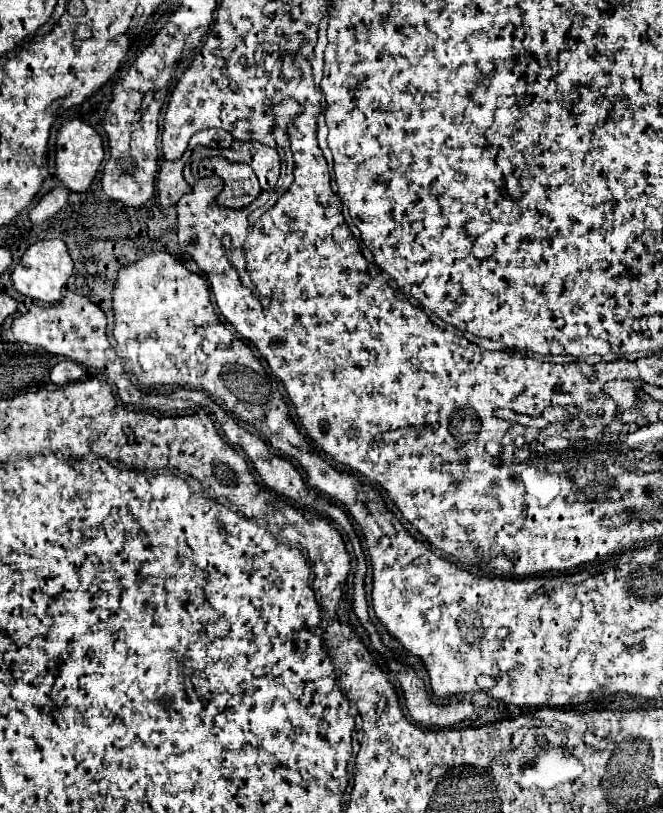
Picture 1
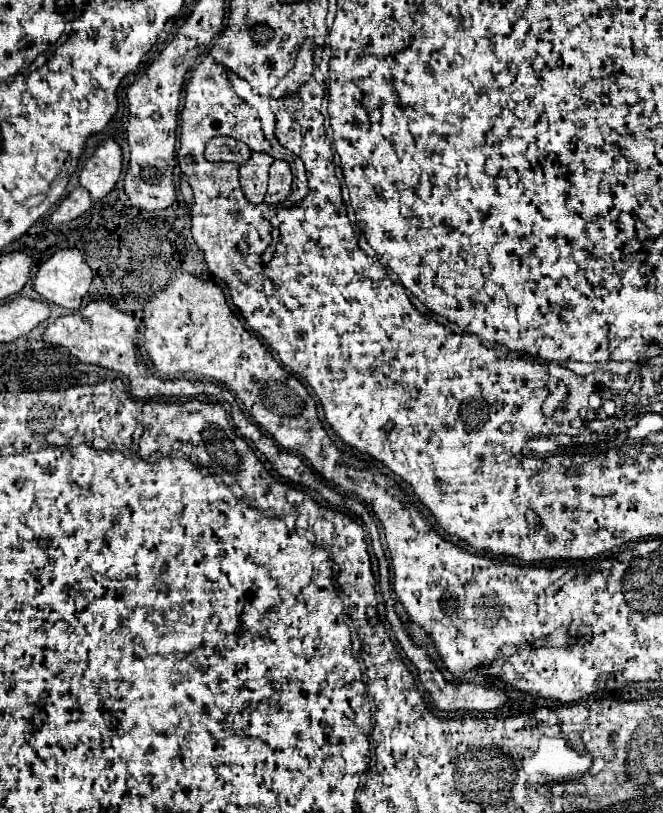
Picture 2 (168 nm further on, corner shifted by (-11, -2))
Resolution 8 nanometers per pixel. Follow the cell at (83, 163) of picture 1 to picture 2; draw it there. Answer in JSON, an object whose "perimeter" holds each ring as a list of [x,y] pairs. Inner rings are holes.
{"perimeter":[[[104,139],[96,145],[92,157],[80,171],[80,185],[88,189],[92,199],[106,197],[116,185],[122,171],[122,149],[116,141]]]}

